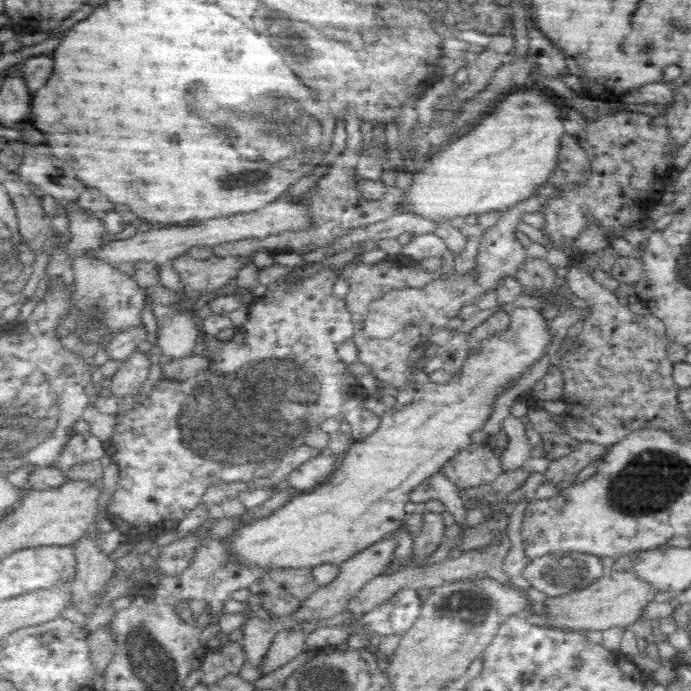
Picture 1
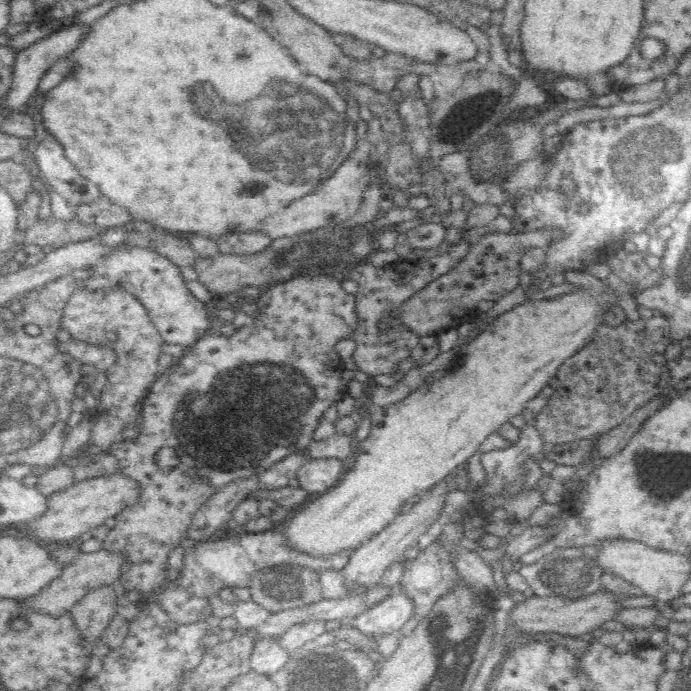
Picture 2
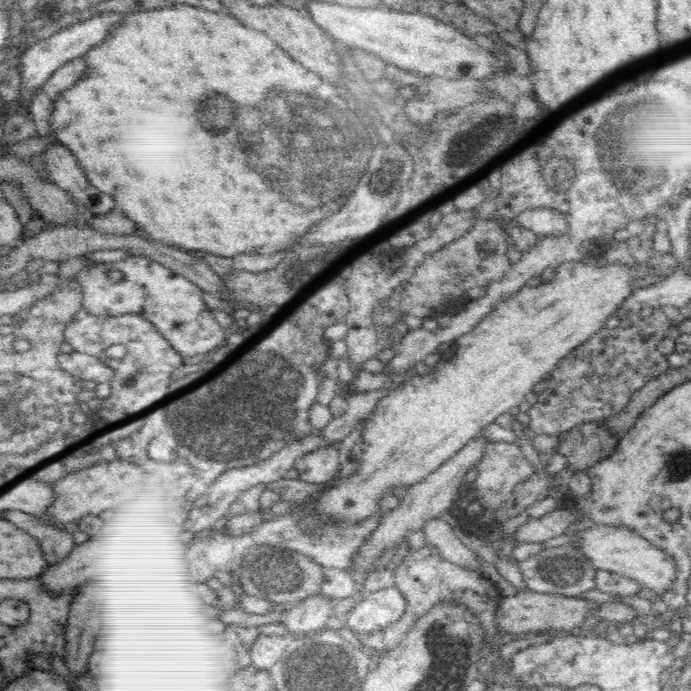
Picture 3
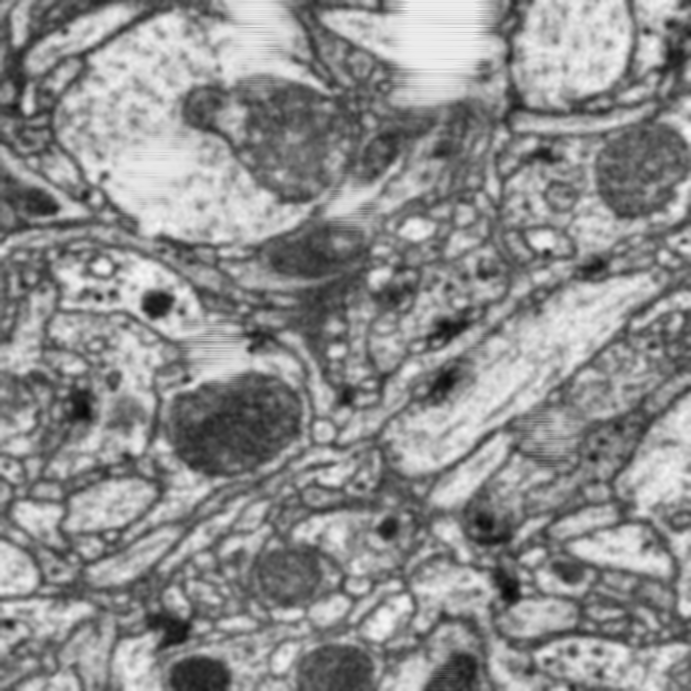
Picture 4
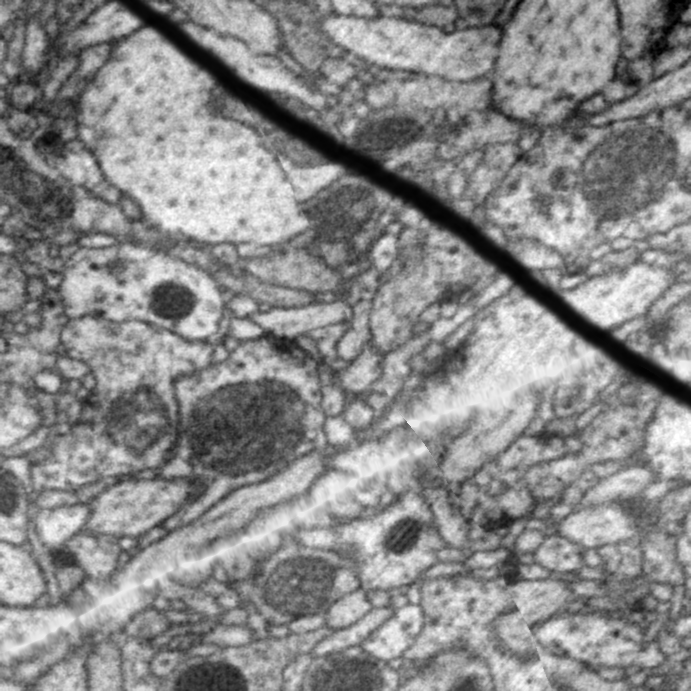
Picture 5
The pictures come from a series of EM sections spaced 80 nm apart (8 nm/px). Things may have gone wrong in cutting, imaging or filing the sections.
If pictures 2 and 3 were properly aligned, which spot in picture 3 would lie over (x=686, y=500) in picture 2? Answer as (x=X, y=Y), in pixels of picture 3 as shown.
(x=682, y=493)

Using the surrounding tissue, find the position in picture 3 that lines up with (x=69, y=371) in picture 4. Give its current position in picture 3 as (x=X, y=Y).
(x=84, y=378)

